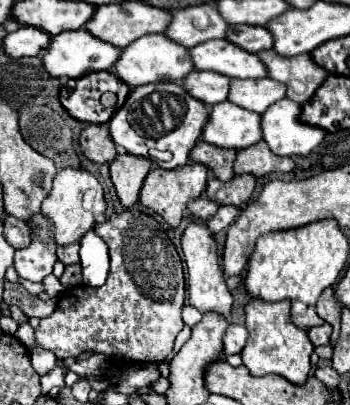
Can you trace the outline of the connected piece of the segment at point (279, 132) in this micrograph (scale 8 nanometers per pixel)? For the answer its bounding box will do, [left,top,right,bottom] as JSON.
[261,100,325,156]

